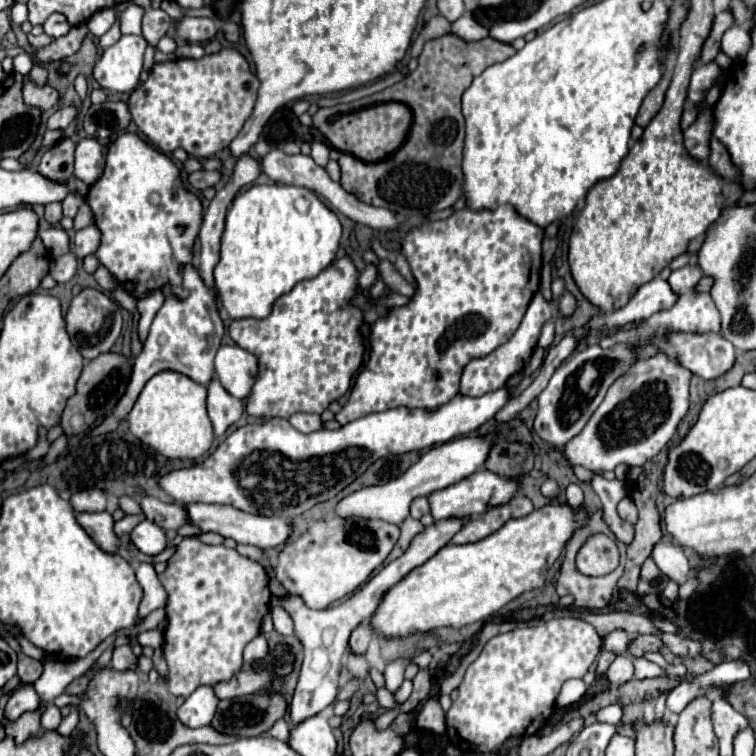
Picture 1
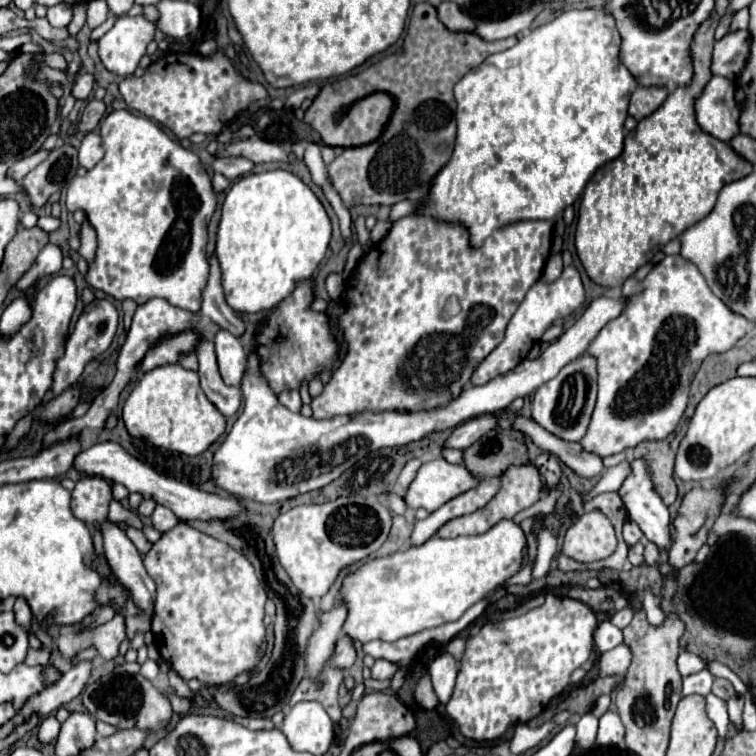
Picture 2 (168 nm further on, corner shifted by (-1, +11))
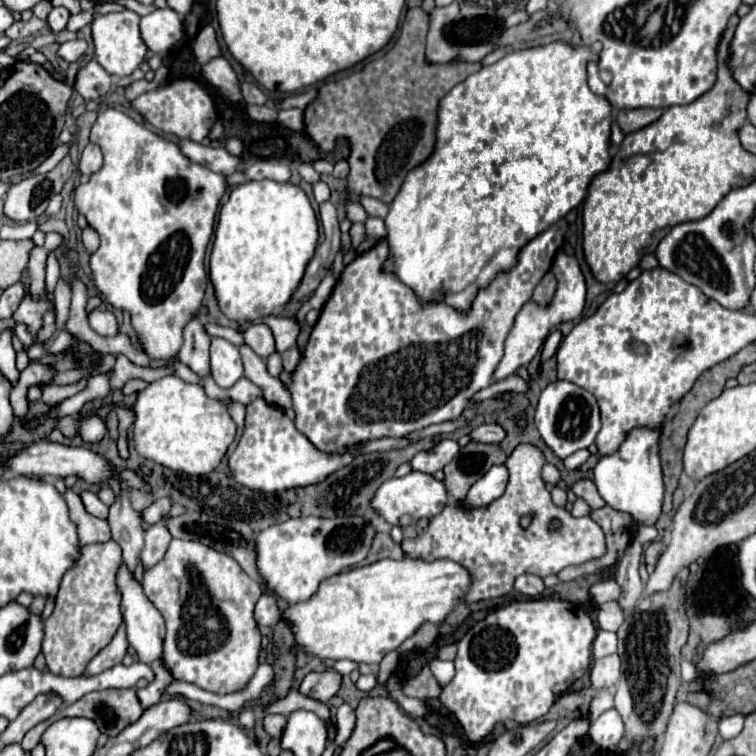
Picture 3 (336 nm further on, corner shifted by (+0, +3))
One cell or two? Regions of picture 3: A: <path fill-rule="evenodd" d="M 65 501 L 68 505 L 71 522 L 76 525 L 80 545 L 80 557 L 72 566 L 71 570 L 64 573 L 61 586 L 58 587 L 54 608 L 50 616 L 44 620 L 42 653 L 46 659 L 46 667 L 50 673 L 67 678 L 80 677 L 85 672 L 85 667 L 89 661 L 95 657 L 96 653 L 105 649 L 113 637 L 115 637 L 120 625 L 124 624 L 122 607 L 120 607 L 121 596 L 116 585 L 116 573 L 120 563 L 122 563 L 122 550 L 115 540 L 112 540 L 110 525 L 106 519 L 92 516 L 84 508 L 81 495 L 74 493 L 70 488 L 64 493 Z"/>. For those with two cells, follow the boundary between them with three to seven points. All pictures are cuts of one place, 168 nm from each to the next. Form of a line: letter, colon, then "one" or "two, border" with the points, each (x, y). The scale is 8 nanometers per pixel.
A: two, border (111, 540), (96, 542), (82, 545)

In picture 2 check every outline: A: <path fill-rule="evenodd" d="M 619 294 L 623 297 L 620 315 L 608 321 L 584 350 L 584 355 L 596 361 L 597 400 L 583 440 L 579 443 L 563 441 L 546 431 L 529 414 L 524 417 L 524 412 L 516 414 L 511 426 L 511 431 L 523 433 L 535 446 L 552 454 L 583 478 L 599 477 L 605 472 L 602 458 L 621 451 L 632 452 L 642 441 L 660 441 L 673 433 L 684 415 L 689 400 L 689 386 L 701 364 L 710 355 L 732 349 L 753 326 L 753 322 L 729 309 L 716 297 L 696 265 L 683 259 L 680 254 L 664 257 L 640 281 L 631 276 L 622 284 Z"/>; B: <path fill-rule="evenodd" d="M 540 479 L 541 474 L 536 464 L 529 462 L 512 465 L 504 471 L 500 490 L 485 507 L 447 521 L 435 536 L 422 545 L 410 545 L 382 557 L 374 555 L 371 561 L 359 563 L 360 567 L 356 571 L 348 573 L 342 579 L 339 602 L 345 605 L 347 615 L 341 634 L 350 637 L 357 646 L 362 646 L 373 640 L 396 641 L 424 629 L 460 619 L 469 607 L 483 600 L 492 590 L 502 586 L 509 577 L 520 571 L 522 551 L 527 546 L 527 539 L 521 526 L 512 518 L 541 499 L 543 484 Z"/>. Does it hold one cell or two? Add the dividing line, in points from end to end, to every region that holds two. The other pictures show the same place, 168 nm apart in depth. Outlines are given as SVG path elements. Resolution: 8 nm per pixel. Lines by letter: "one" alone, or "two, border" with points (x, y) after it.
A: two, border (577, 443), (589, 452), (595, 452), (601, 458)
B: two, border (511, 520), (504, 518), (479, 534), (461, 535), (453, 538), (434, 536)

